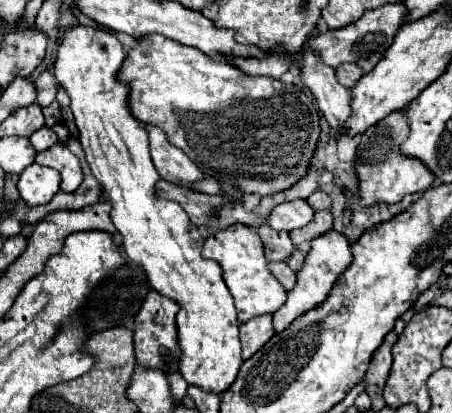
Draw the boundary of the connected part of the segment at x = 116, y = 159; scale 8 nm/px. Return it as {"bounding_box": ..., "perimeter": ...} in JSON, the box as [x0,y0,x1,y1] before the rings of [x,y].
{"bounding_box":[54,25,242,393],"perimeter":[[[76,25],[58,47],[54,75],[72,99],[70,109],[78,127],[78,139],[94,177],[102,183],[104,201],[112,203],[110,217],[122,235],[124,253],[144,269],[152,289],[180,305],[176,327],[184,353],[180,359],[182,377],[204,391],[222,393],[234,383],[234,375],[242,365],[232,295],[222,279],[220,265],[202,257],[204,237],[190,223],[186,211],[178,203],[156,195],[160,175],[148,153],[148,131],[130,111],[130,85],[118,79],[124,59],[126,53],[116,35]]]}

